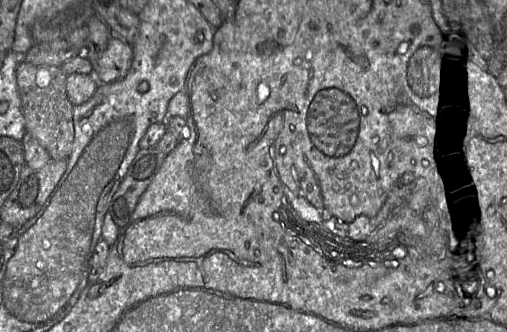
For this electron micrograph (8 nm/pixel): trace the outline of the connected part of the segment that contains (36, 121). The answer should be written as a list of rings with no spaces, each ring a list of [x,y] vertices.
[[[26,61],[20,63],[16,70],[17,85],[21,97],[21,108],[26,129],[48,151],[52,159],[68,159],[73,149],[73,105],[67,96],[66,77],[67,75],[60,66],[37,66]]]

